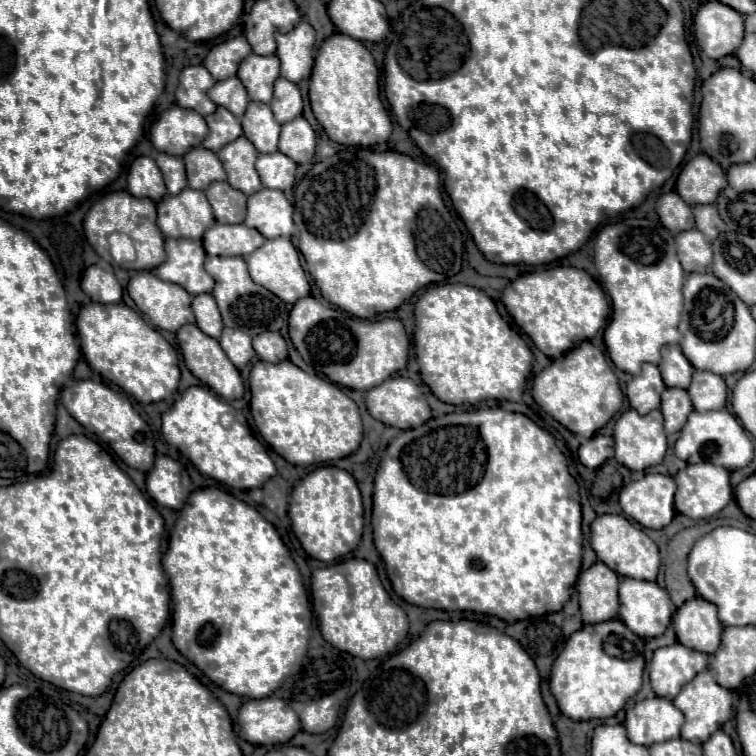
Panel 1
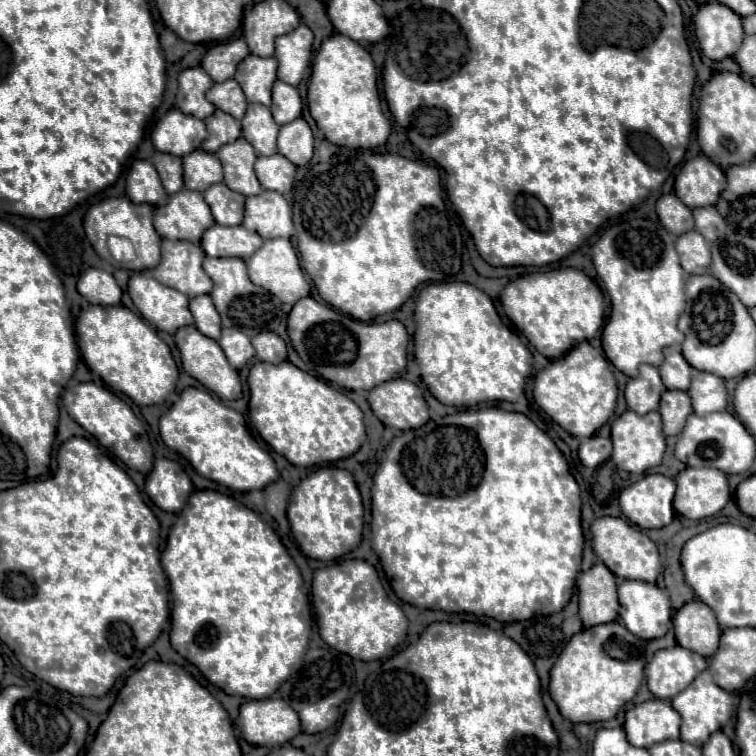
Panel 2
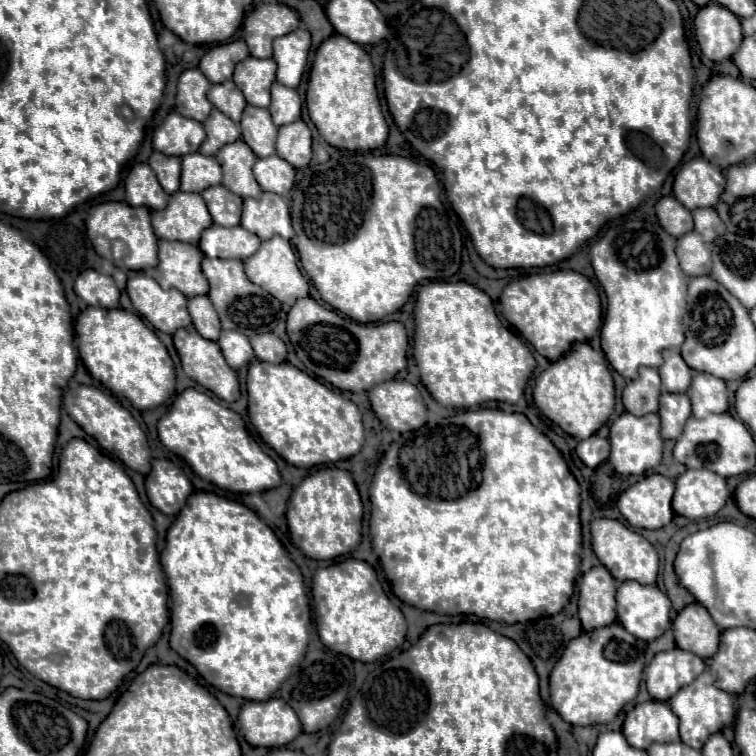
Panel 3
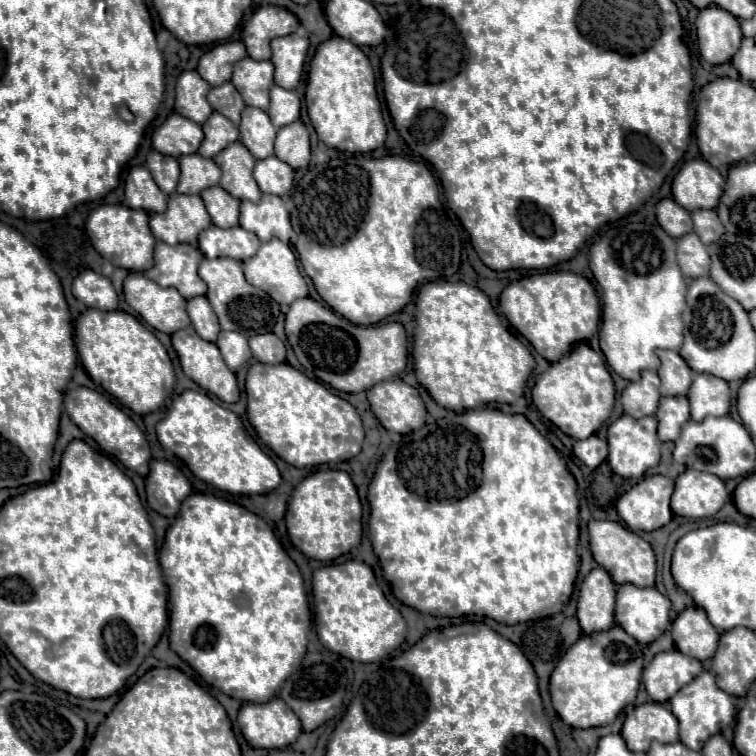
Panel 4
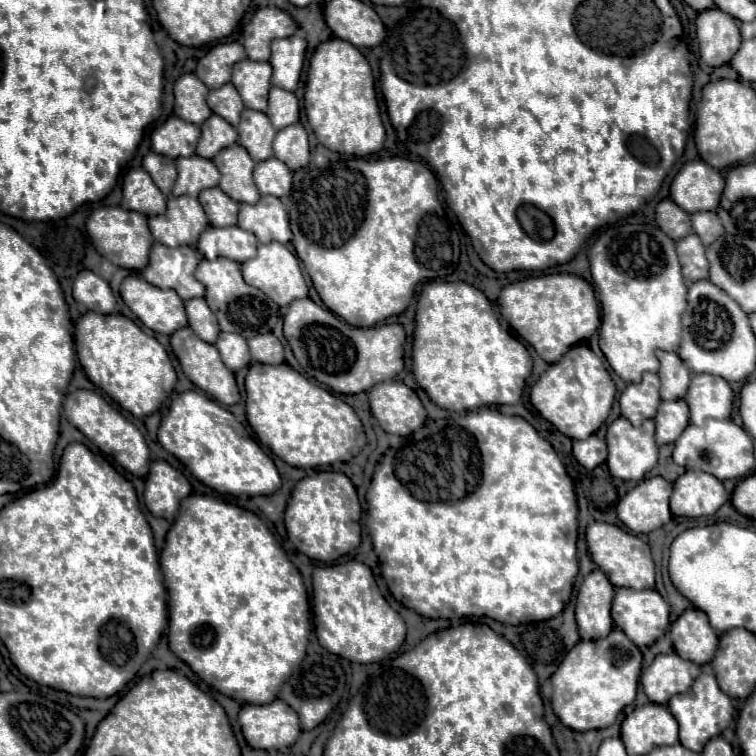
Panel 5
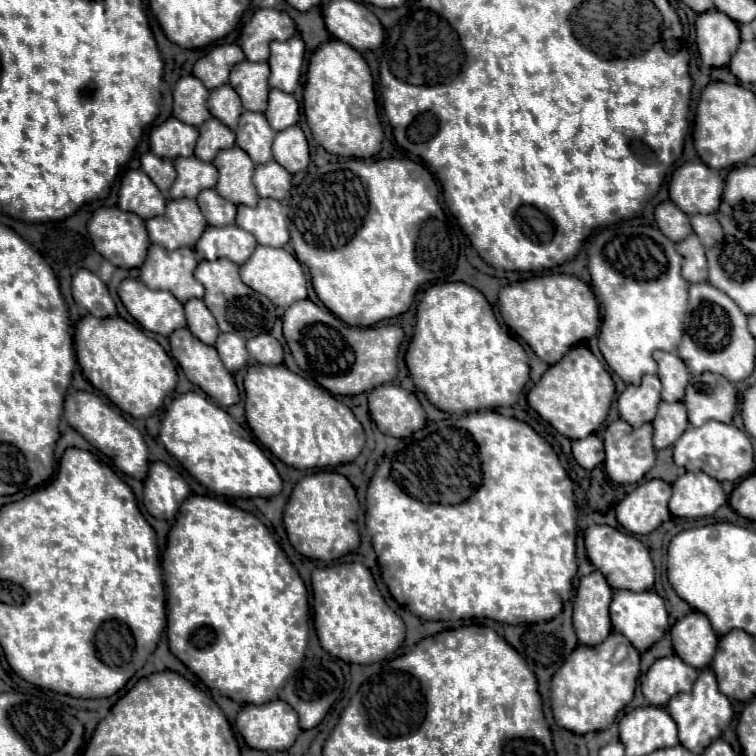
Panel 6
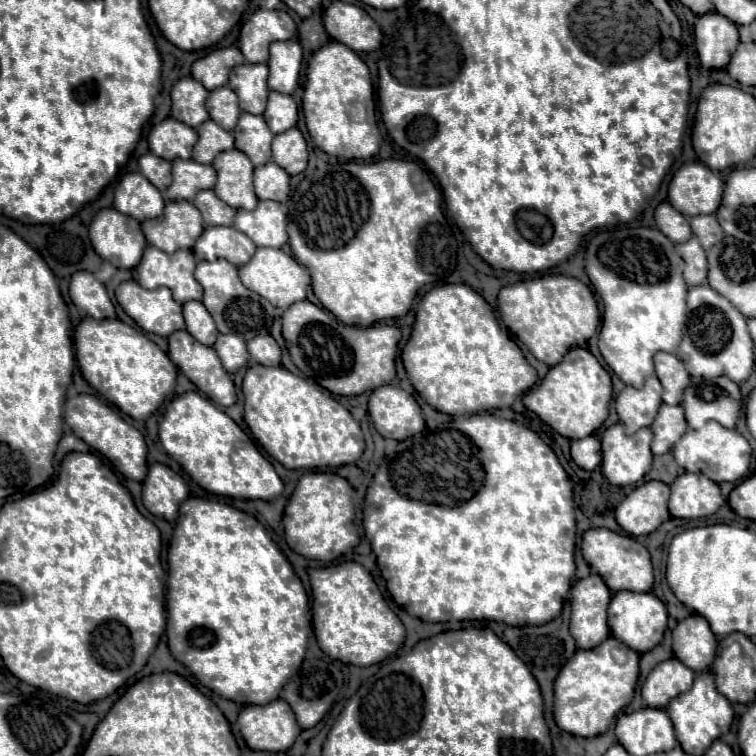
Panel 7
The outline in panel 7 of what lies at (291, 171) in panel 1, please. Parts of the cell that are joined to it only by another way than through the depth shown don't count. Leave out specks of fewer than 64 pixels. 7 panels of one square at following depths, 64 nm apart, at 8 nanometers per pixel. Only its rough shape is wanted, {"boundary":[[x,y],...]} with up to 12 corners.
{"boundary":[[274,162],[254,170],[260,200],[286,202],[290,176]]}

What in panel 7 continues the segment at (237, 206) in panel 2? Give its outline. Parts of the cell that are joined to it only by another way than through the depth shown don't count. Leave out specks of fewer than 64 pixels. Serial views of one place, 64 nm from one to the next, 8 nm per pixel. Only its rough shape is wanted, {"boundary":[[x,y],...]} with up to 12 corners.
{"boundary":[[214,190],[194,198],[206,226],[232,226],[228,208]]}

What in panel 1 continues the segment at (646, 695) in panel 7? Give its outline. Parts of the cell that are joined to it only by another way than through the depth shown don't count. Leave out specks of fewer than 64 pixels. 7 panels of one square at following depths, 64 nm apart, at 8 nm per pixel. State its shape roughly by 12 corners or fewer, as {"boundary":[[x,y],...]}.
{"boundary":[[682,644],[658,648],[650,686],[672,700],[708,656]]}

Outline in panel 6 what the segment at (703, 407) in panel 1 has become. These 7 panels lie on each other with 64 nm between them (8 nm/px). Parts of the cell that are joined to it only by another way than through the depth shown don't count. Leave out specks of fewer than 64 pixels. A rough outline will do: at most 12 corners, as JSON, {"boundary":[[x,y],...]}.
{"boundary":[[724,376],[690,380],[682,402],[692,426],[732,424],[738,392]]}

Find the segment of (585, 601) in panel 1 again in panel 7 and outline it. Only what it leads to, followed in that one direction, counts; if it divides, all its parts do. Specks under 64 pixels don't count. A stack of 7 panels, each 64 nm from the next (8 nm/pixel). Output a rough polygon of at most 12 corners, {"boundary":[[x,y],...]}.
{"boundary":[[596,574],[572,586],[578,648],[610,636],[608,586]]}

